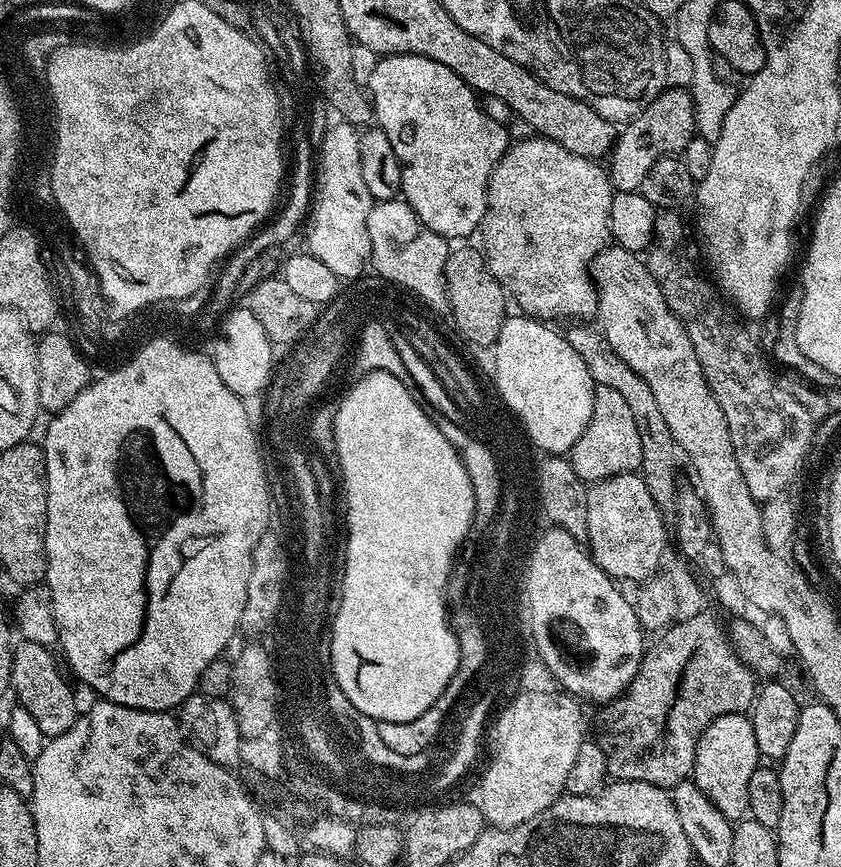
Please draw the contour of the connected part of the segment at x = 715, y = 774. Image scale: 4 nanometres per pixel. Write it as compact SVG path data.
M731 712L729 716L718 716L706 726L694 754L691 779L726 818L739 822L748 816L750 802L750 774L761 763L758 742L754 742L754 726L747 715Z

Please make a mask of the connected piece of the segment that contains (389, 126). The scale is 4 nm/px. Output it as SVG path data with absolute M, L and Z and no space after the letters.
M384 56L377 59L374 74L370 74L366 88L370 93L375 123L385 132L387 138L390 138L390 145L392 145L401 166L400 192L403 199L407 200L408 205L416 212L416 217L430 230L434 230L445 238L468 236L475 228L477 231L483 225L484 212L488 208L488 180L510 147L507 132L509 129L503 124L494 122L494 118L490 118L490 114L486 114L476 89L471 88L458 74L454 74L454 70L450 70L450 66L442 66L442 62L434 62L425 56Z

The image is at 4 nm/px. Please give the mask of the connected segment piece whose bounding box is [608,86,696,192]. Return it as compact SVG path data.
M667 87L650 106L644 108L619 131L608 158L609 179L613 187L622 192L639 191L643 178L657 159L683 153L695 137L695 130L691 93L687 89Z

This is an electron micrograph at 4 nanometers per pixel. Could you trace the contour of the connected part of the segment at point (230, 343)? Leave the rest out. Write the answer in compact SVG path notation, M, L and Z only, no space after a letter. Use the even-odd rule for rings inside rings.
M247 306L232 310L223 317L224 325L220 328L216 345L210 351L210 359L214 370L218 370L218 378L222 378L222 382L226 382L226 386L230 386L236 396L249 398L260 391L263 393L269 387L274 375L274 345Z

